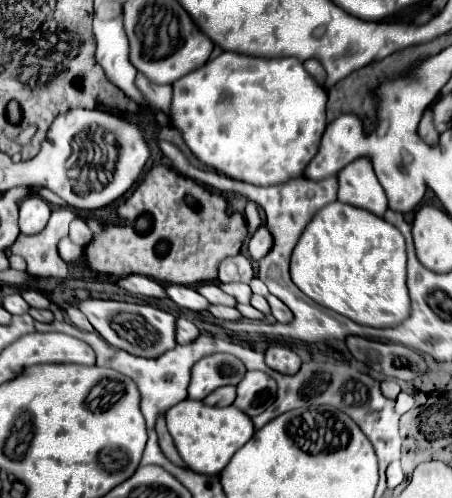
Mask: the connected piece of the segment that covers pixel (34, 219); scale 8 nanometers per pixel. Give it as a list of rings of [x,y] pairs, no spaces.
[[[37,193],[25,197],[19,203],[19,229],[23,235],[35,235],[45,229],[49,221],[51,207],[47,201],[43,201]]]

